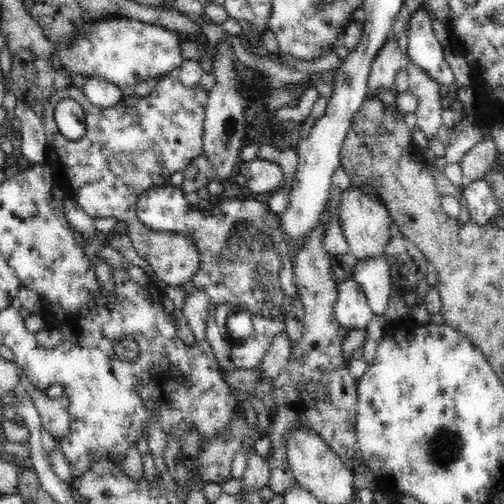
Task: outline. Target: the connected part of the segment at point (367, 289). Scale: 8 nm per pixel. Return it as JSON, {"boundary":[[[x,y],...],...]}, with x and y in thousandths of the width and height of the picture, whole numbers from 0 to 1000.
{"boundary":[[[730,510],[710,518],[700,532],[702,558],[718,569],[734,613],[742,625],[758,625],[768,613],[778,583],[774,556],[774,522],[766,510]]]}

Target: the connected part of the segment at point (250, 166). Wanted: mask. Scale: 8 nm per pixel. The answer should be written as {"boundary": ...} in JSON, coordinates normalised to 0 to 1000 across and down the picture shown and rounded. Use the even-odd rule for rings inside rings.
{"boundary":[[[512,312],[492,321],[478,317],[474,333],[474,343],[488,353],[486,371],[504,385],[536,381],[540,389],[562,367],[562,337],[540,319]]]}

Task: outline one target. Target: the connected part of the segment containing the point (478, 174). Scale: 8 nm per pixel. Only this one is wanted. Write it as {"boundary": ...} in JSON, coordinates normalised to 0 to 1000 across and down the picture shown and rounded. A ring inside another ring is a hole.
{"boundary":[[[976,272],[956,276],[935,294],[913,321],[919,369],[927,371],[935,361],[960,353],[984,306],[988,298]]]}

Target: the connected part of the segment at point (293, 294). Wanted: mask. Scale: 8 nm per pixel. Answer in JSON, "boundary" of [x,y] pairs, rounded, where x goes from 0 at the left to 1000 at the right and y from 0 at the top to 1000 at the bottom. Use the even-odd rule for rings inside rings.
{"boundary":[[[337,363],[296,373],[278,387],[272,401],[274,435],[296,454],[323,466],[349,468],[365,464],[385,474],[397,498],[393,540],[365,563],[341,567],[313,556],[292,516],[272,504],[260,472],[252,464],[230,464],[216,470],[216,488],[232,496],[252,516],[250,524],[278,528],[296,548],[296,560],[317,567],[323,587],[343,599],[345,639],[351,665],[369,685],[387,681],[387,667],[369,641],[365,595],[369,587],[399,571],[415,587],[415,609],[409,633],[409,673],[435,718],[440,734],[492,734],[510,730],[522,716],[528,696],[548,663],[565,659],[565,639],[575,623],[583,595],[593,591],[585,560],[585,508],[575,498],[575,478],[562,456],[556,427],[536,421],[528,403],[508,395],[462,395],[452,417],[425,421],[421,415],[383,417],[383,407],[369,395],[361,371]],[[440,603],[458,603],[498,619],[504,645],[494,673],[470,677],[454,673],[437,657],[429,641],[429,611]]]}

